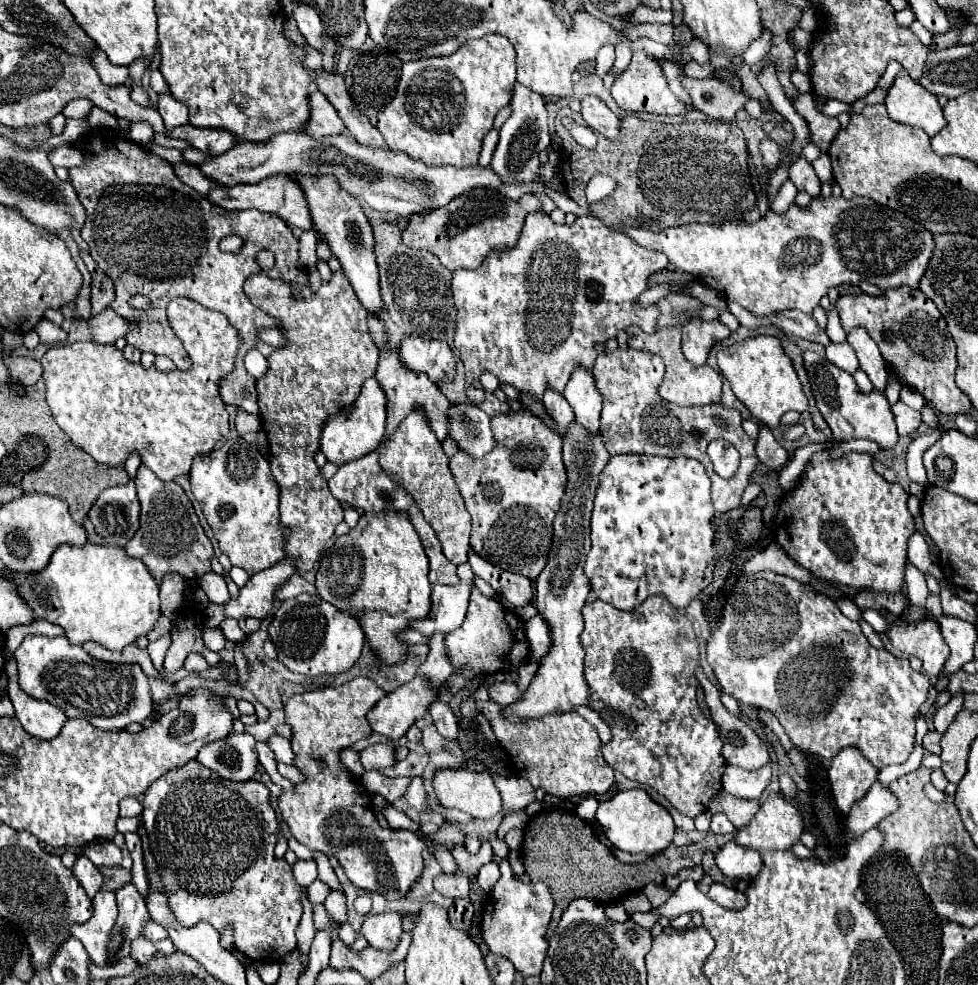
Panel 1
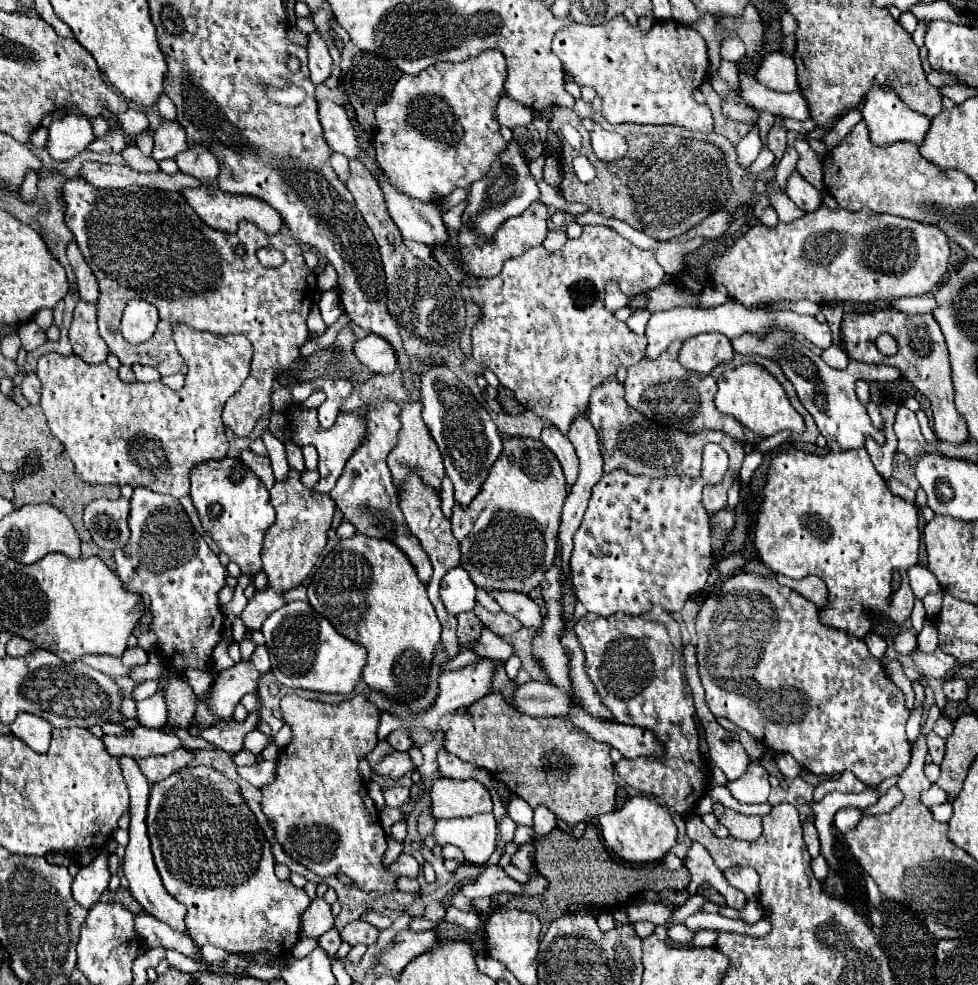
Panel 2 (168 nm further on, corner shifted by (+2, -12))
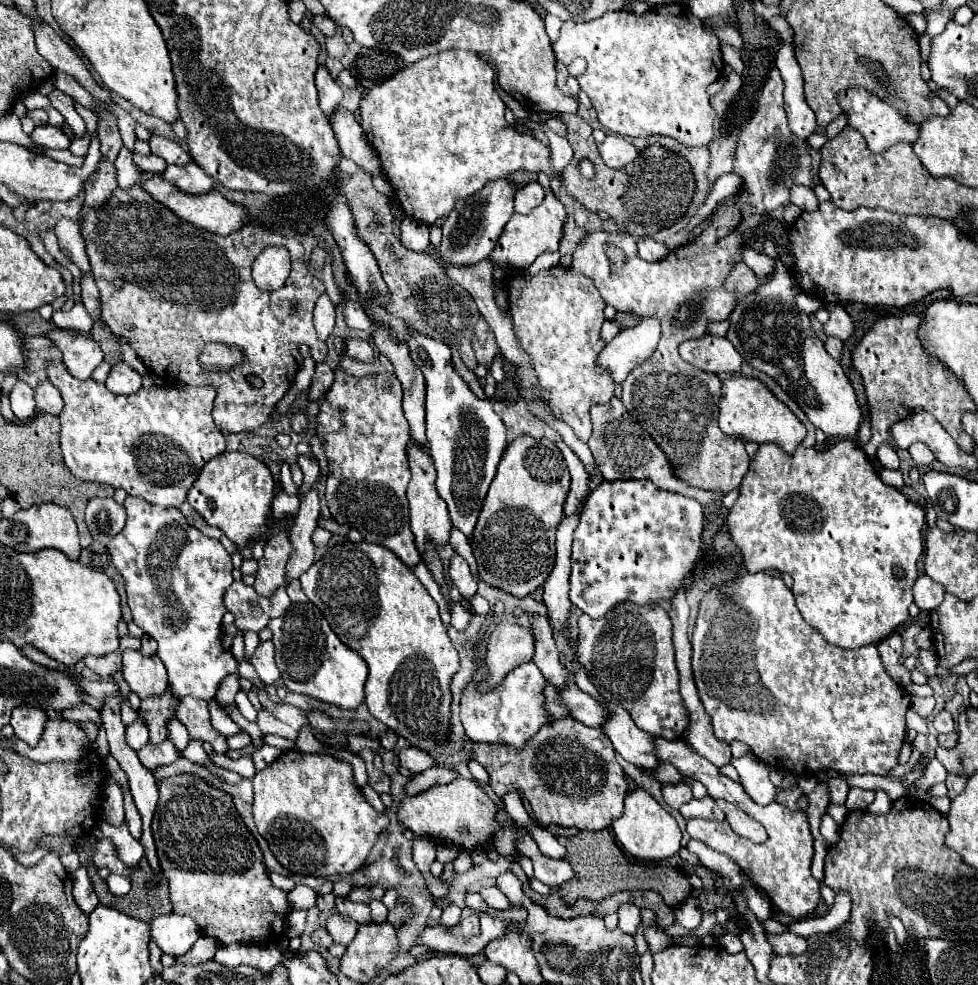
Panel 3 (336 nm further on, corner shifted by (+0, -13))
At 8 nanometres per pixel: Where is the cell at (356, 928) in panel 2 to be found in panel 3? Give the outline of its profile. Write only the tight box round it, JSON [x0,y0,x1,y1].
[327,915,359,945]

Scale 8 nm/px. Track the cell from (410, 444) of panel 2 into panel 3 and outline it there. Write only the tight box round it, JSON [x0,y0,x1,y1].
[407,441,451,555]

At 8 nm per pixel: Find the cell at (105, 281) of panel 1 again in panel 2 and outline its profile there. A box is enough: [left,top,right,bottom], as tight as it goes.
[67,240,99,302]

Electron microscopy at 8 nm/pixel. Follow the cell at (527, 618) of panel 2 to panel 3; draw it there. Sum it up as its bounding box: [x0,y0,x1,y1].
[531,613,567,687]

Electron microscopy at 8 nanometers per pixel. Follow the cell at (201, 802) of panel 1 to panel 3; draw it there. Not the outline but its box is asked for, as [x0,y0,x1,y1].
[153,773,291,945]

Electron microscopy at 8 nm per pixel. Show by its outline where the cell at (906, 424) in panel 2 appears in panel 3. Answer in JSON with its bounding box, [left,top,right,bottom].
[909,441,935,467]

